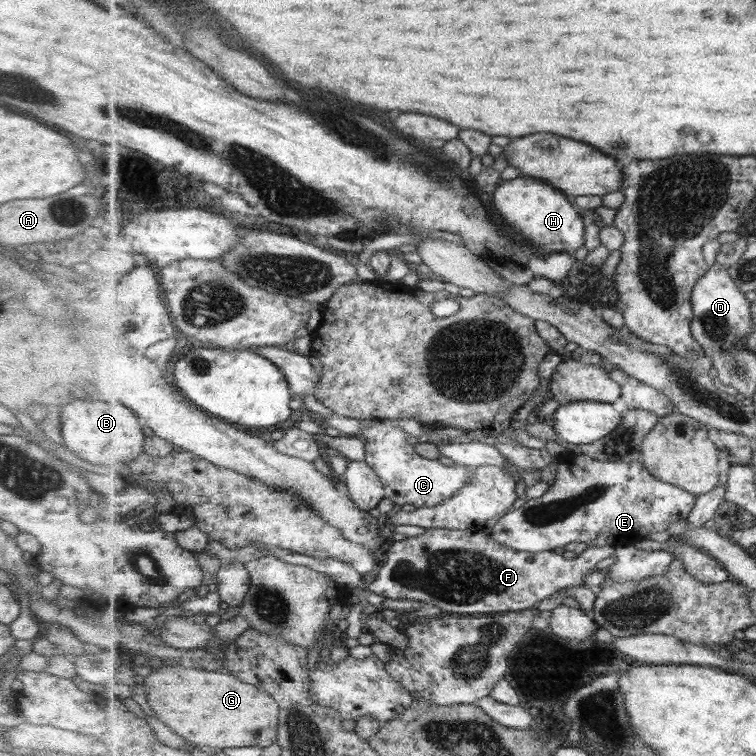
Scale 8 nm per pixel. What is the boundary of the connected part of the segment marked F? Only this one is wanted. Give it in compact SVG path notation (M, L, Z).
M431 528L426 529L421 535L400 542L390 542L384 561L376 571L376 578L367 585L367 589L395 600L420 600L434 604L448 614L480 615L528 611L542 600L552 597L557 591L583 584L585 576L599 571L595 566L607 556L613 556L615 551L616 548L611 546L587 547L580 555L569 559L553 551L533 554L533 552L519 552L515 548L507 548L495 541L490 532L483 530Z

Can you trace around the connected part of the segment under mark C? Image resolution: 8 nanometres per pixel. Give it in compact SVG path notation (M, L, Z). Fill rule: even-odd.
M332 413L325 418L328 426L336 428L343 436L359 436L366 440L365 464L372 466L375 472L380 476L385 487L385 494L387 498L396 502L397 505L412 504L415 507L432 507L448 498L451 498L456 492L459 492L470 479L474 473L474 469L463 464L455 463L455 465L446 466L441 464L438 459L430 460L423 458L415 453L415 448L411 442L407 442L407 432L397 425L397 420L381 420L373 419L372 425L366 425L359 419L347 418Z

